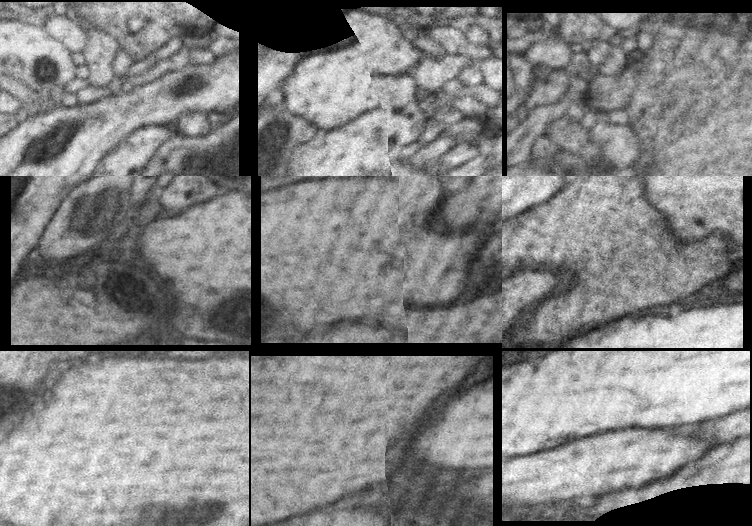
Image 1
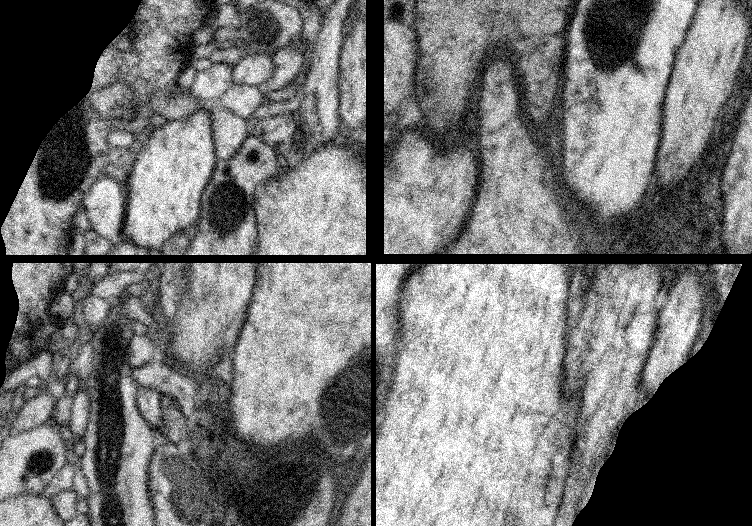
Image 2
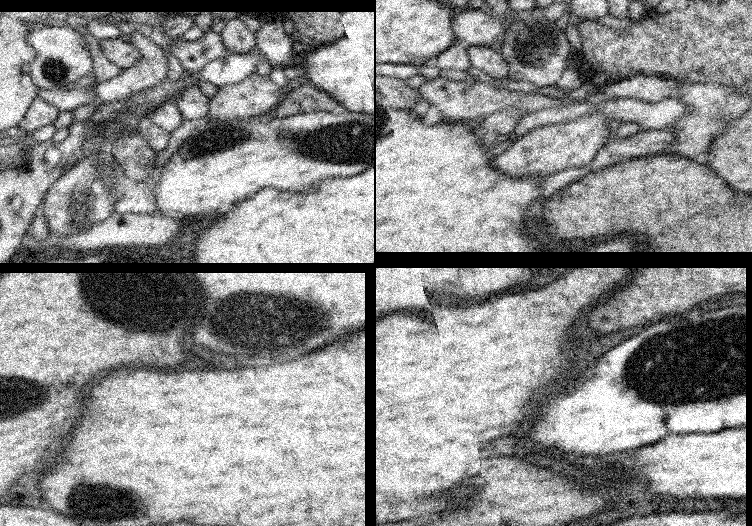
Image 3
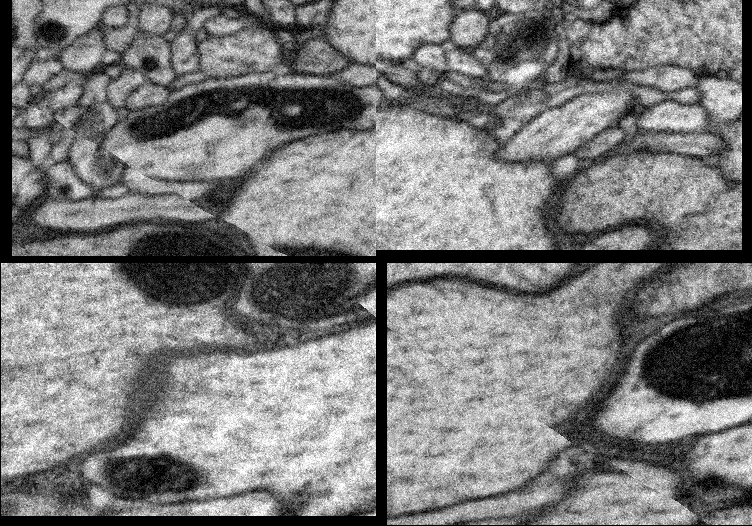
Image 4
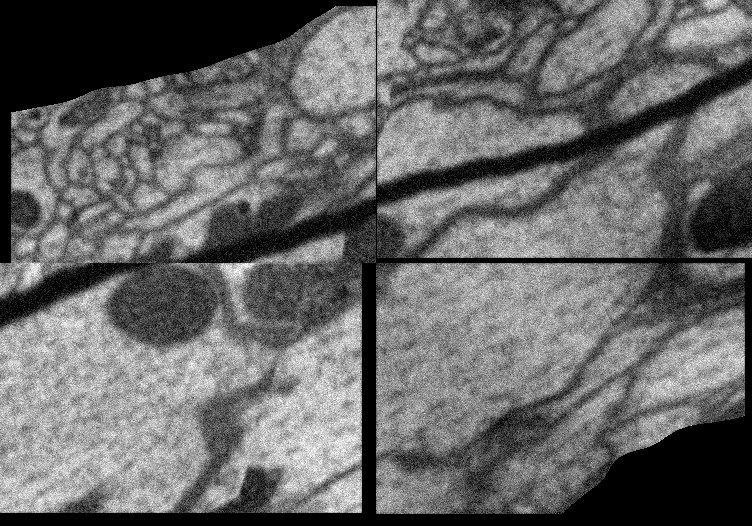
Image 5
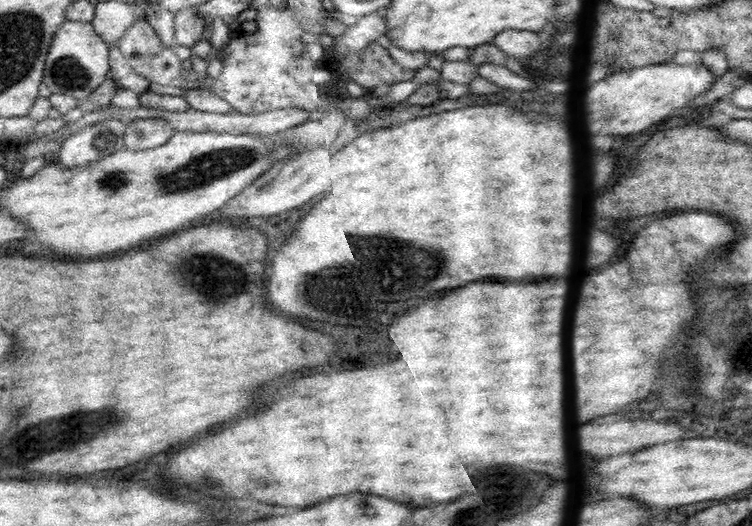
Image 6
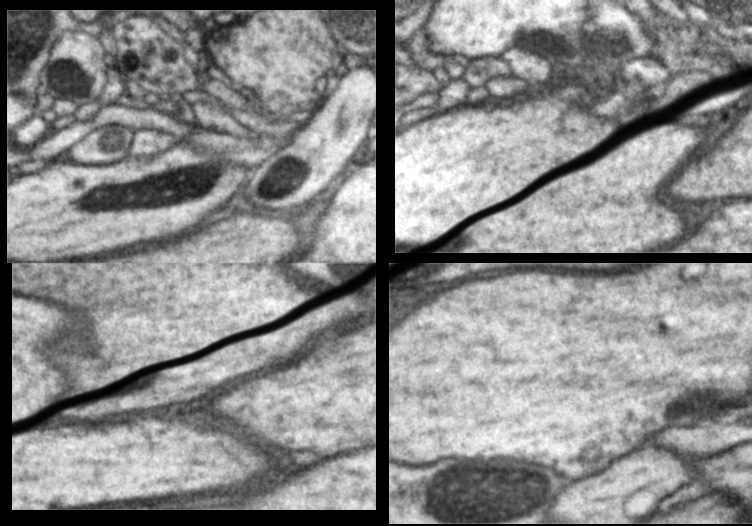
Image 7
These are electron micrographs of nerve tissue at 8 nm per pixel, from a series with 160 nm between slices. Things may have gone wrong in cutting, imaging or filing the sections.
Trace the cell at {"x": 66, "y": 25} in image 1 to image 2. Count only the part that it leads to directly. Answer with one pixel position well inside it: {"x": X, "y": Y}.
{"x": 33, "y": 413}

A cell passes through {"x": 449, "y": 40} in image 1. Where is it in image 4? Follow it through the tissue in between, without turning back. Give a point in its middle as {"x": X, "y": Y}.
{"x": 471, "y": 27}

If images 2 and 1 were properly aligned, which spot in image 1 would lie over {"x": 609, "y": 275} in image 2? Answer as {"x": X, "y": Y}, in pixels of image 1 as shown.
{"x": 457, "y": 477}

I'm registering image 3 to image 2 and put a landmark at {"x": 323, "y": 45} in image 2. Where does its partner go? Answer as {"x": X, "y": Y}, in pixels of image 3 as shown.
{"x": 542, "y": 112}

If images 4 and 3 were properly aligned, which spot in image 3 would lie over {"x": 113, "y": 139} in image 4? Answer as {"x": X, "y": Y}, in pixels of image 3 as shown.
{"x": 117, "y": 178}

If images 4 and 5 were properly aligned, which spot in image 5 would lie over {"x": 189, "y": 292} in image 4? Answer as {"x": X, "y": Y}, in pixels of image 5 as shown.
{"x": 168, "y": 338}

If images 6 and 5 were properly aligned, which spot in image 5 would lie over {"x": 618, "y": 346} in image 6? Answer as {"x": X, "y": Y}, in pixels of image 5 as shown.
{"x": 656, "y": 231}

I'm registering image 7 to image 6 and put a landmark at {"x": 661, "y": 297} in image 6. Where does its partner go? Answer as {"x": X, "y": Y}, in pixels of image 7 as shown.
{"x": 689, "y": 299}

